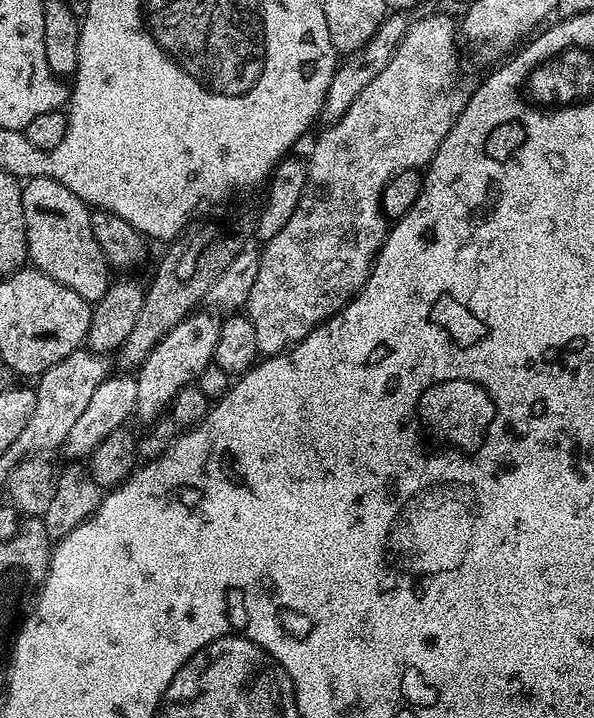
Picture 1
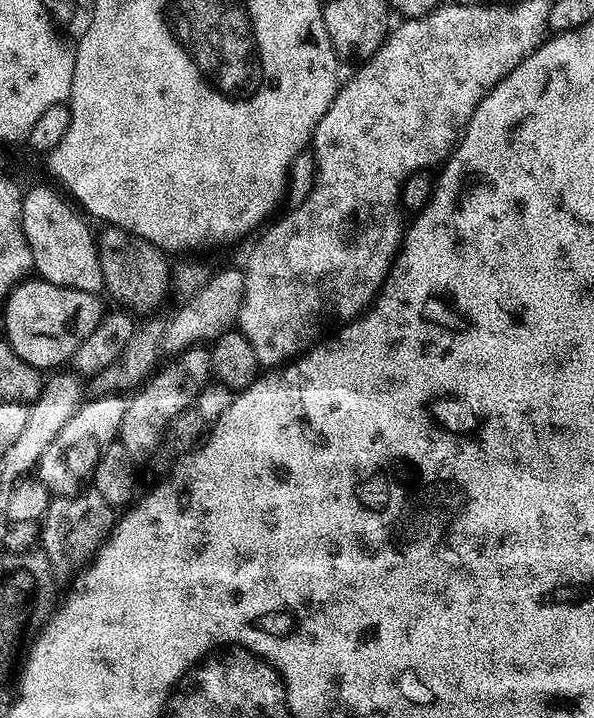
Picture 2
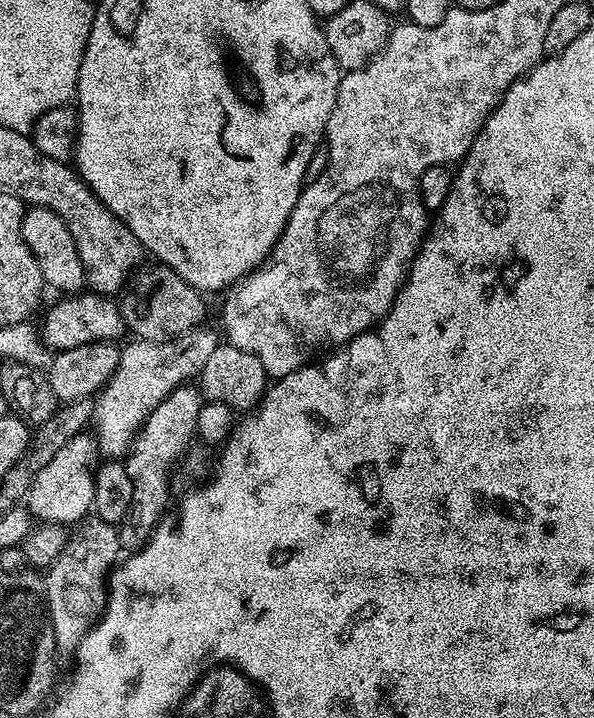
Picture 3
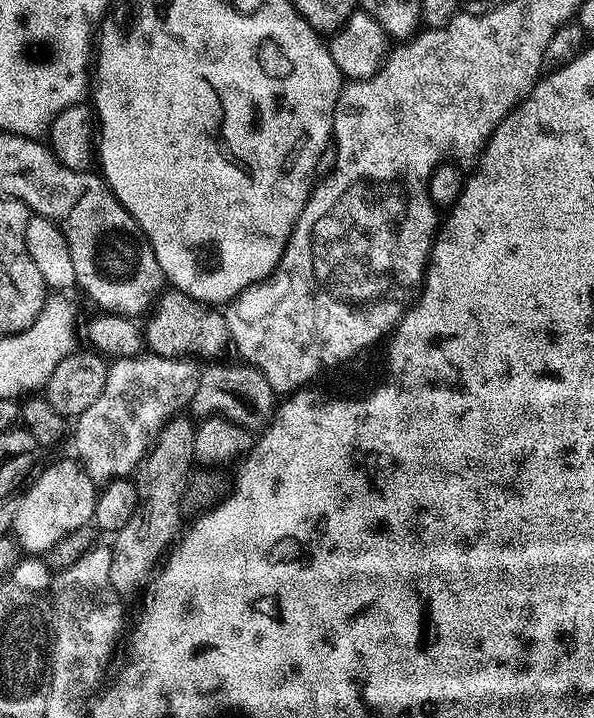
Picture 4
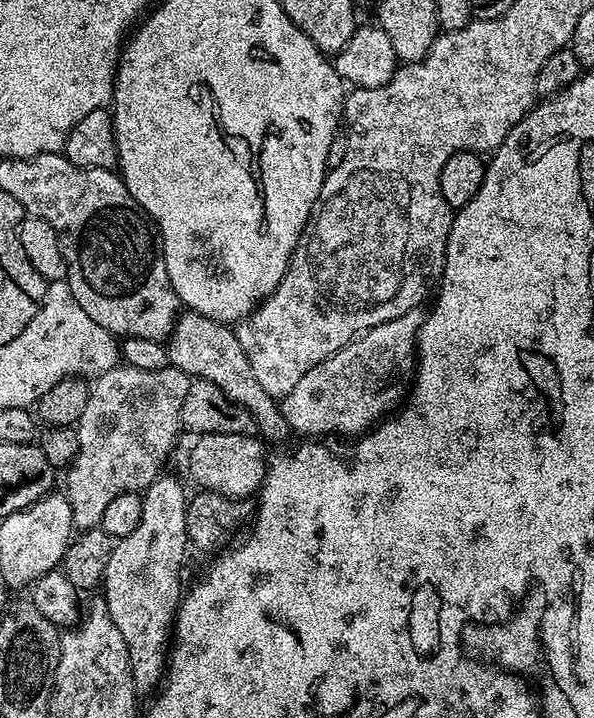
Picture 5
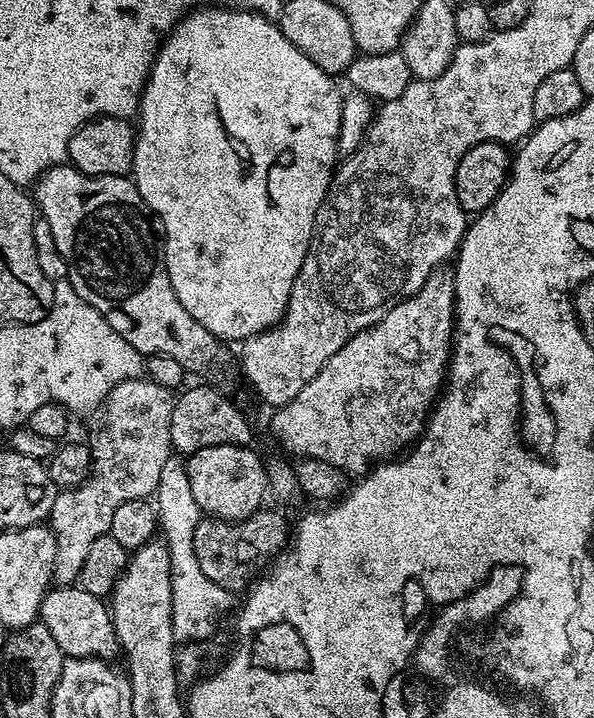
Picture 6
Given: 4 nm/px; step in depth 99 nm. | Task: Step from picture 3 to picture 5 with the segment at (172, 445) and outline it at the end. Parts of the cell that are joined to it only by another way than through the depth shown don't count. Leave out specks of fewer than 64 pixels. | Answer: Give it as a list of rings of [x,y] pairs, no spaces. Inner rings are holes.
[[[161,474],[152,485],[144,489],[142,518],[132,533],[126,534],[126,538],[113,543],[110,562],[106,562],[106,574],[102,581],[103,602],[108,608],[114,626],[118,626],[118,630],[122,634],[122,642],[126,642],[132,671],[132,685],[140,694],[155,693],[166,675],[166,665],[170,659],[170,641],[174,636],[176,611],[179,610],[182,599],[180,571],[183,570],[184,559],[190,552],[186,532],[189,497],[186,493],[184,494],[183,486],[174,477],[168,475]]]

